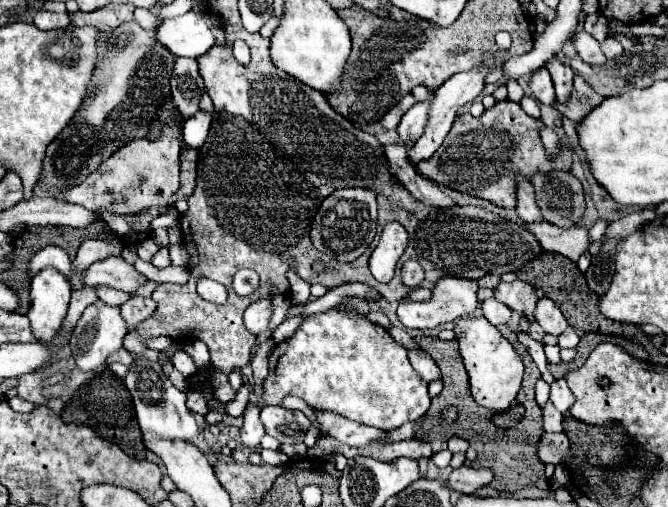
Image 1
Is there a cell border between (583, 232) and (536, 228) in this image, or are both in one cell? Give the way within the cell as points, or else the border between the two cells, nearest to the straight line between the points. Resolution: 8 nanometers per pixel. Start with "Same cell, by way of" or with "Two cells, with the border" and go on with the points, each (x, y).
Same cell, by way of (550, 240)

